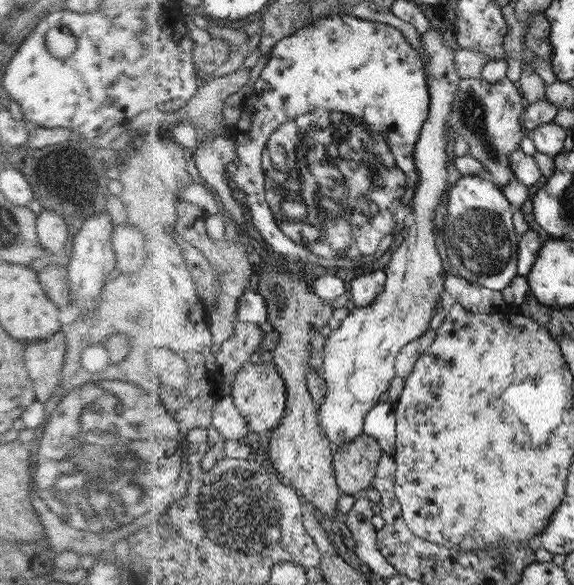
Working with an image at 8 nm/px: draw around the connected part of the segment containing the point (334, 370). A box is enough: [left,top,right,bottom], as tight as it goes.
[319,17,460,453]

